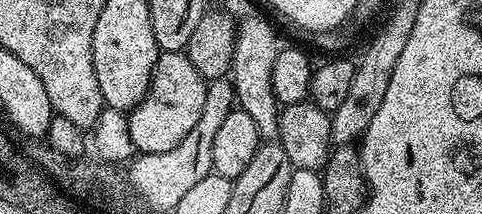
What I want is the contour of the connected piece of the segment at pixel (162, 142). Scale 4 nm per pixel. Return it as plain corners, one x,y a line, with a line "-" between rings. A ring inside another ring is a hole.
161,51
160,56
156,58
156,68
150,81
150,89
146,93
144,100
127,116
129,125
129,135
133,142
135,150
141,155
153,155
154,153
166,153
198,125
198,117
202,117
202,105
206,105
206,89
208,83
190,65
187,54
184,51

